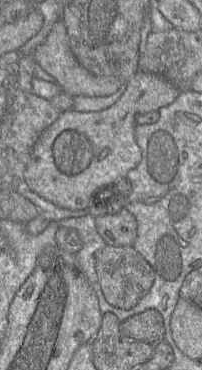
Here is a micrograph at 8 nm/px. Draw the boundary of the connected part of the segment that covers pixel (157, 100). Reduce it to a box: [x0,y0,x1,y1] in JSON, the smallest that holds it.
[24,71,180,210]

